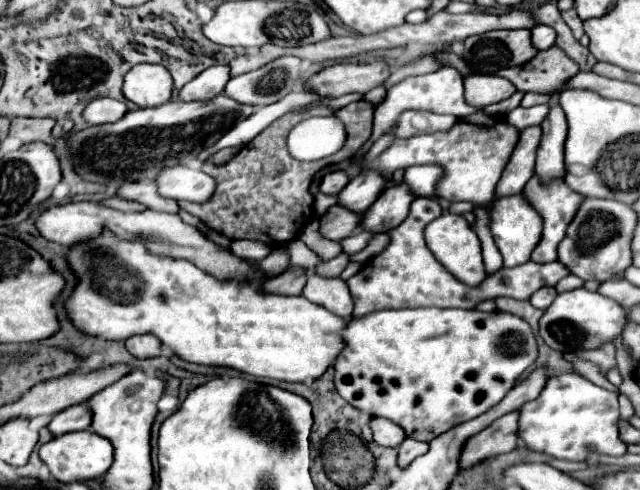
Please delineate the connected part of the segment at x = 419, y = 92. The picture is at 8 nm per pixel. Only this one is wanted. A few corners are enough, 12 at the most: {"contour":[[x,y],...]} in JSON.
{"contour":[[456,68],[412,76],[392,86],[374,112],[364,154],[404,110],[464,118],[464,100]]}

